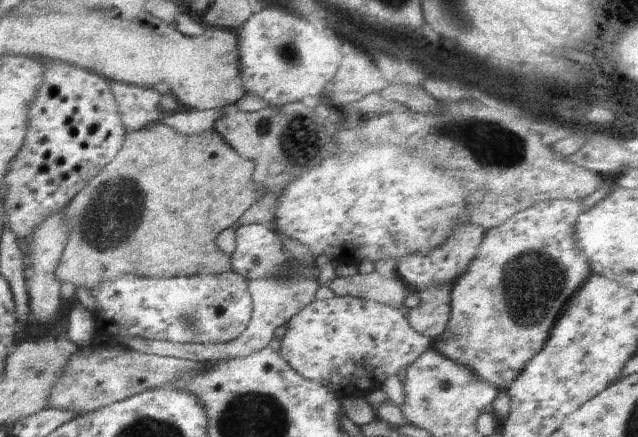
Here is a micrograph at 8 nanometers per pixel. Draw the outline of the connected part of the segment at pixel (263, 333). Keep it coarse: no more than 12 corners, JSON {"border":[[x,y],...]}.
{"border":[[317,278],[247,280],[253,302],[241,337],[227,344],[115,336],[118,346],[211,363],[269,347],[316,300]]}

